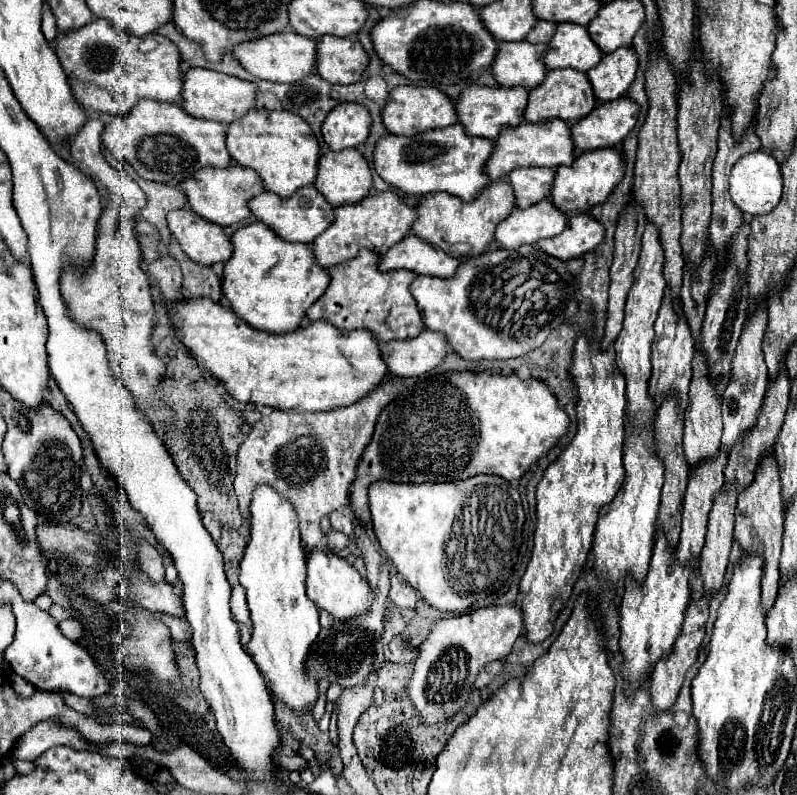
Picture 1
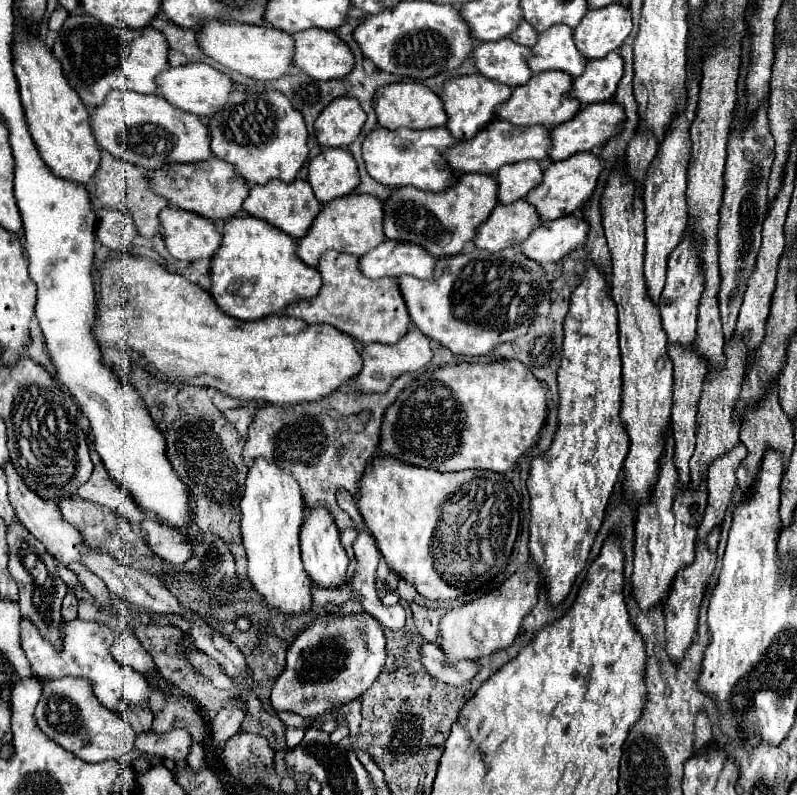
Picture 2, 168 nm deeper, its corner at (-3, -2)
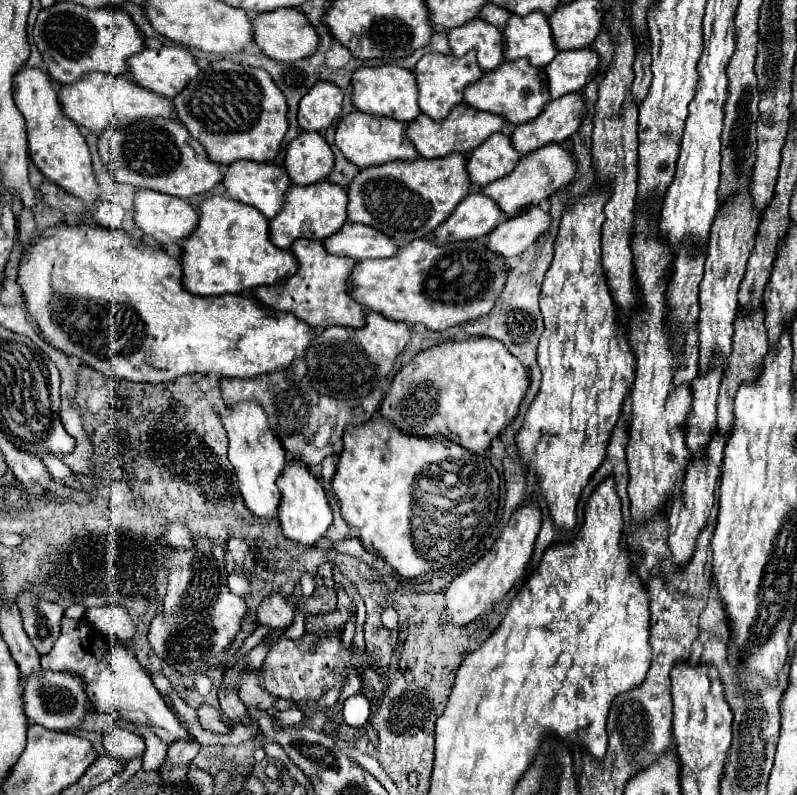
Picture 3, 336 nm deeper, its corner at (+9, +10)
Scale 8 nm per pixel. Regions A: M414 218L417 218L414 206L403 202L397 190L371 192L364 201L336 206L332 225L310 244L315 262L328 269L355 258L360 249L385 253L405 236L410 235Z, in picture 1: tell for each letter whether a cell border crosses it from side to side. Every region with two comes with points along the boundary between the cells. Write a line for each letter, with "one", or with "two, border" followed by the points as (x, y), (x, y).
A: one

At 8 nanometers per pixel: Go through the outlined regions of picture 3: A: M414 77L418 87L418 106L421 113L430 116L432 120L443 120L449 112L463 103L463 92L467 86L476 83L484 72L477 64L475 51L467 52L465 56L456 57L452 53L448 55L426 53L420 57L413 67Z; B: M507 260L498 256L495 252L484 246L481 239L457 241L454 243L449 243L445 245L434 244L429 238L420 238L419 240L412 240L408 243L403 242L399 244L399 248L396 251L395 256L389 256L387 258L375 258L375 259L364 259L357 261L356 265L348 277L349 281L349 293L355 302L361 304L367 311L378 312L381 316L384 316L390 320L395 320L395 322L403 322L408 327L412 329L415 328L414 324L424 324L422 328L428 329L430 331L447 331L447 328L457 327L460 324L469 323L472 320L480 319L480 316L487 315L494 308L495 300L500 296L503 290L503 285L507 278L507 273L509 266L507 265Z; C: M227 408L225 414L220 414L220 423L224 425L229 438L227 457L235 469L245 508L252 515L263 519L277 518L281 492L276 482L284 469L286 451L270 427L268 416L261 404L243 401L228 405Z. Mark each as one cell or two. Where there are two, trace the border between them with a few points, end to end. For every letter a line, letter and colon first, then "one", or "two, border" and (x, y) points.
A: one
B: one
C: one

